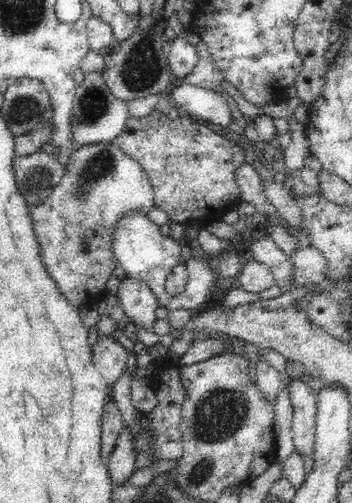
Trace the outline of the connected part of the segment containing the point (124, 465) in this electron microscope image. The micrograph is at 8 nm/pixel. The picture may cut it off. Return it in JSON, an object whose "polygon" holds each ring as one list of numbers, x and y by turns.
{"polygon":[[124,428,116,441,114,450,111,450,107,467,111,480,116,485,124,485,135,468,136,456,133,442,132,434]]}

